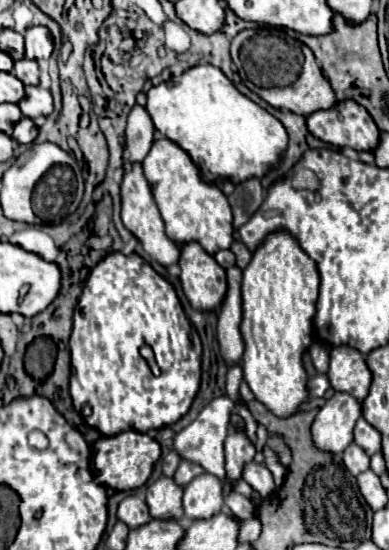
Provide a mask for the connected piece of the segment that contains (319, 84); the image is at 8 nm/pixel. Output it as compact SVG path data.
M304 50L304 66L296 82L282 88L266 88L260 92L260 98L274 108L290 110L300 116L310 116L316 110L326 110L336 102L334 92L330 90L330 82L322 74L310 50Z

